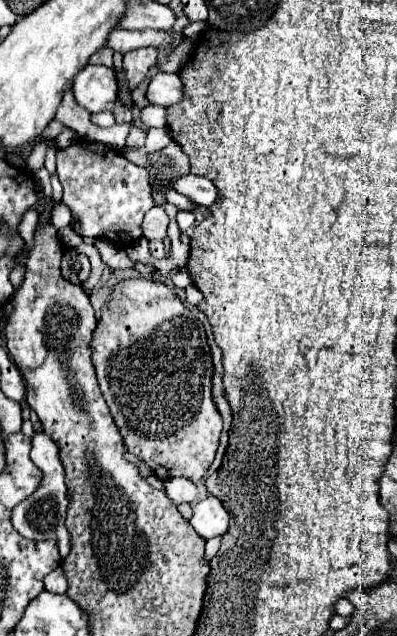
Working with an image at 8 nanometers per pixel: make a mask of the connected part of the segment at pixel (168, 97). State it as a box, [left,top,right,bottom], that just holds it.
[146,73,182,107]

